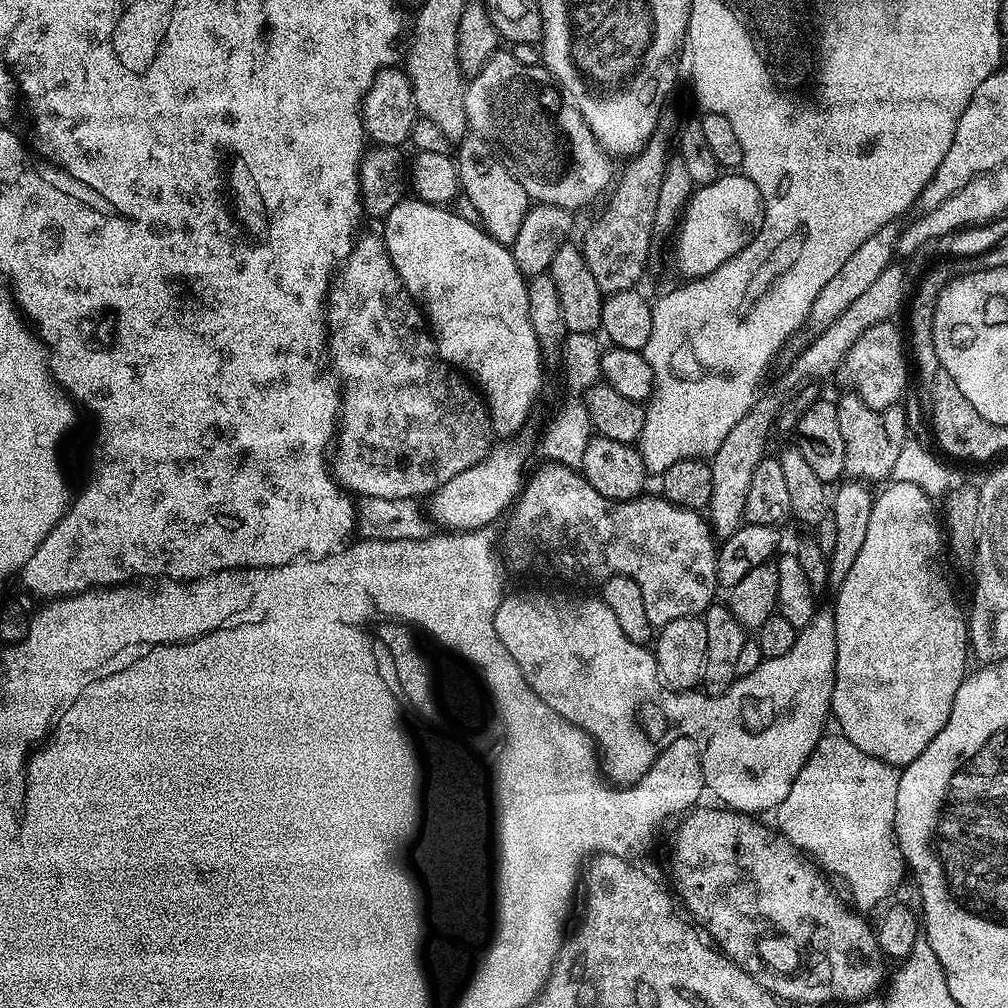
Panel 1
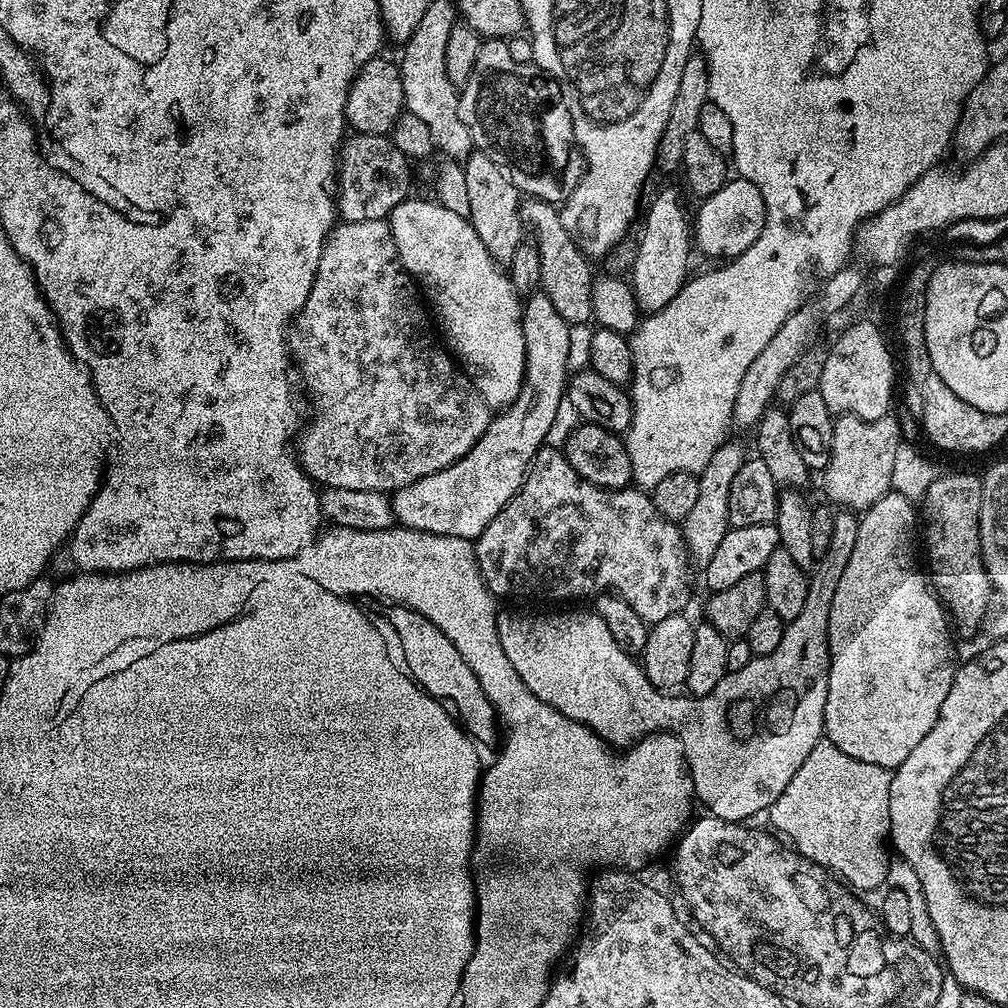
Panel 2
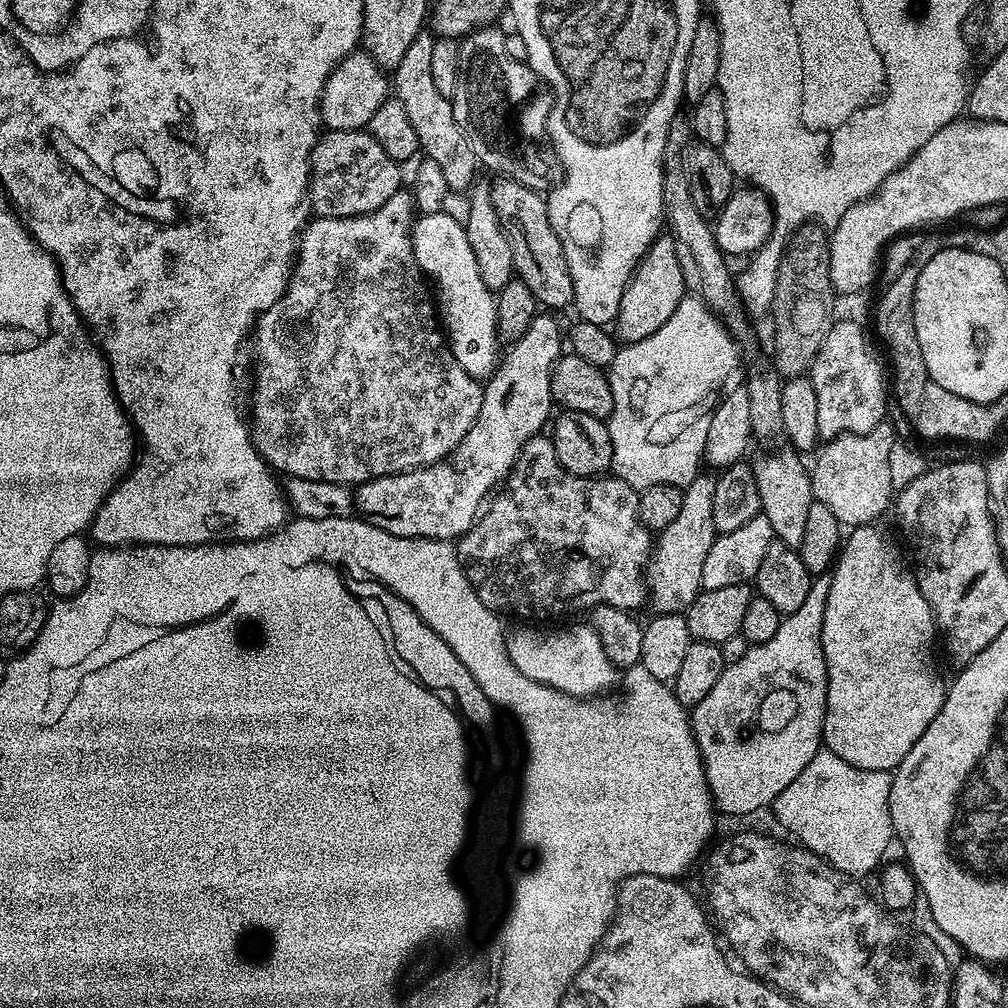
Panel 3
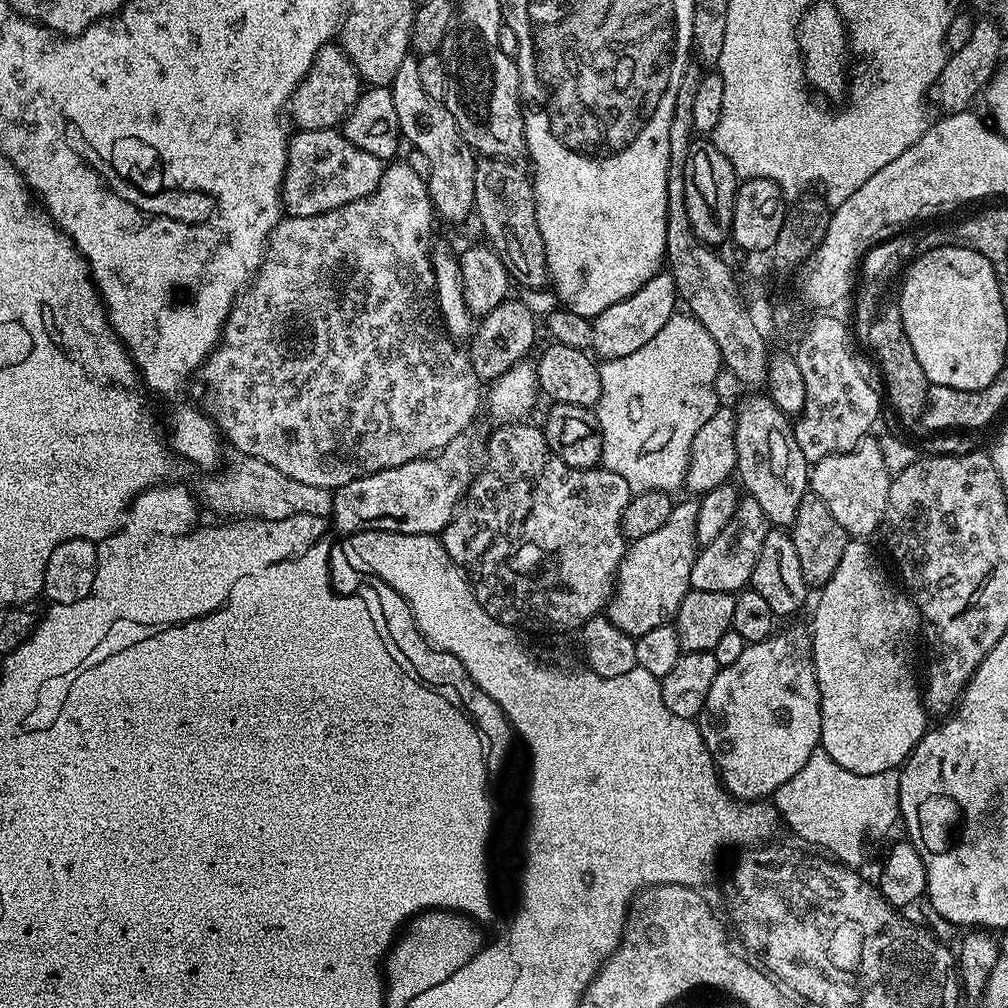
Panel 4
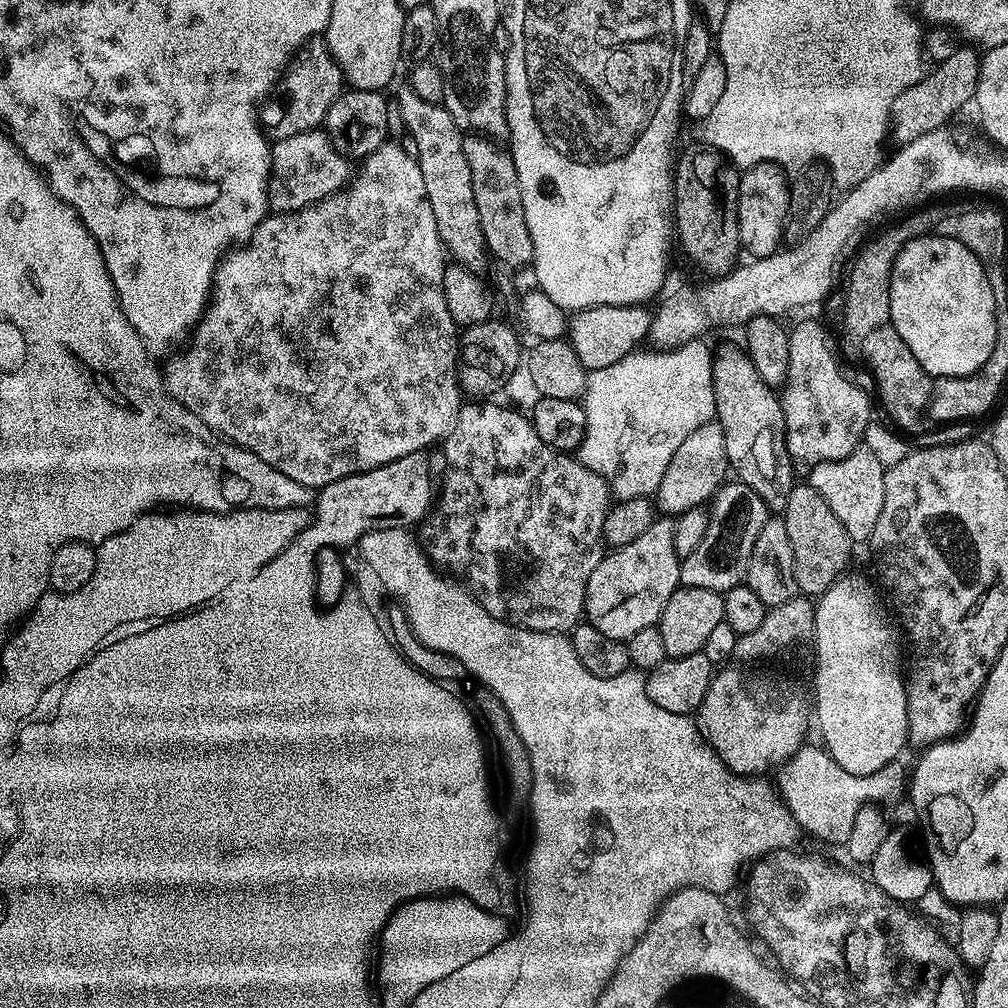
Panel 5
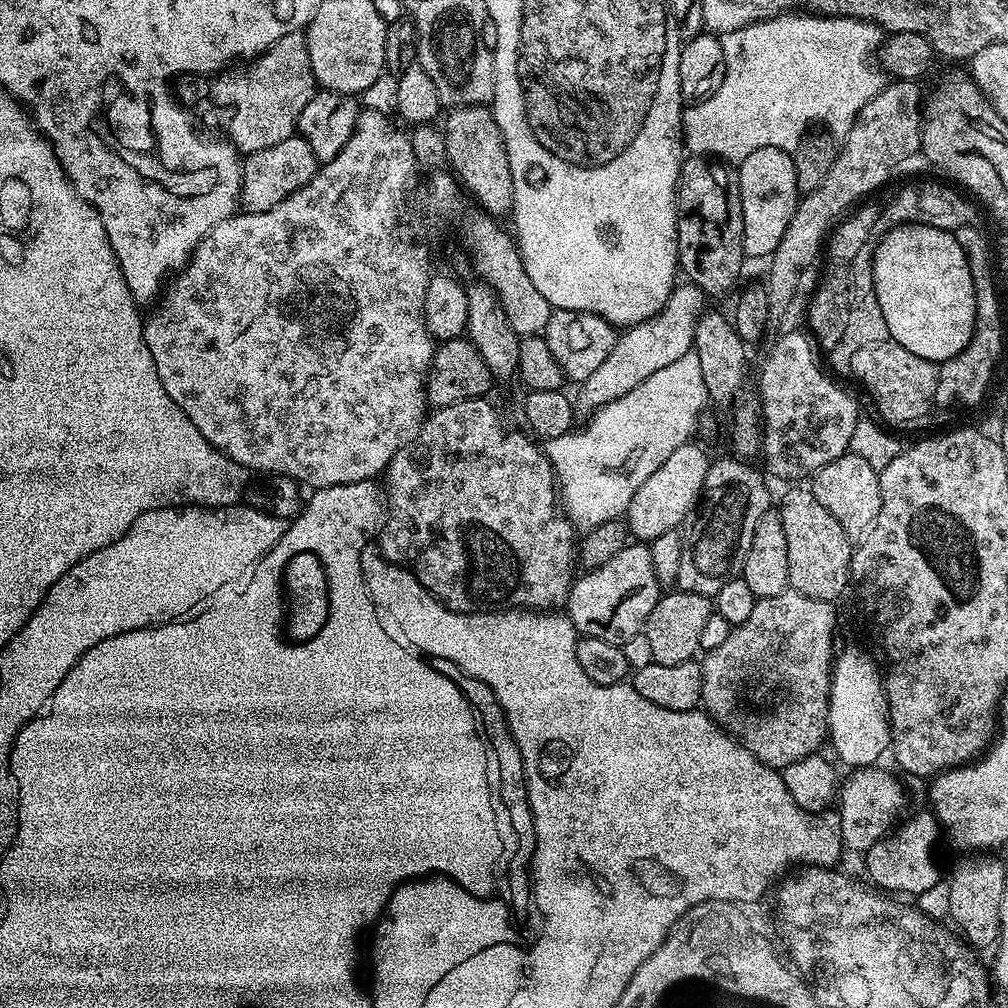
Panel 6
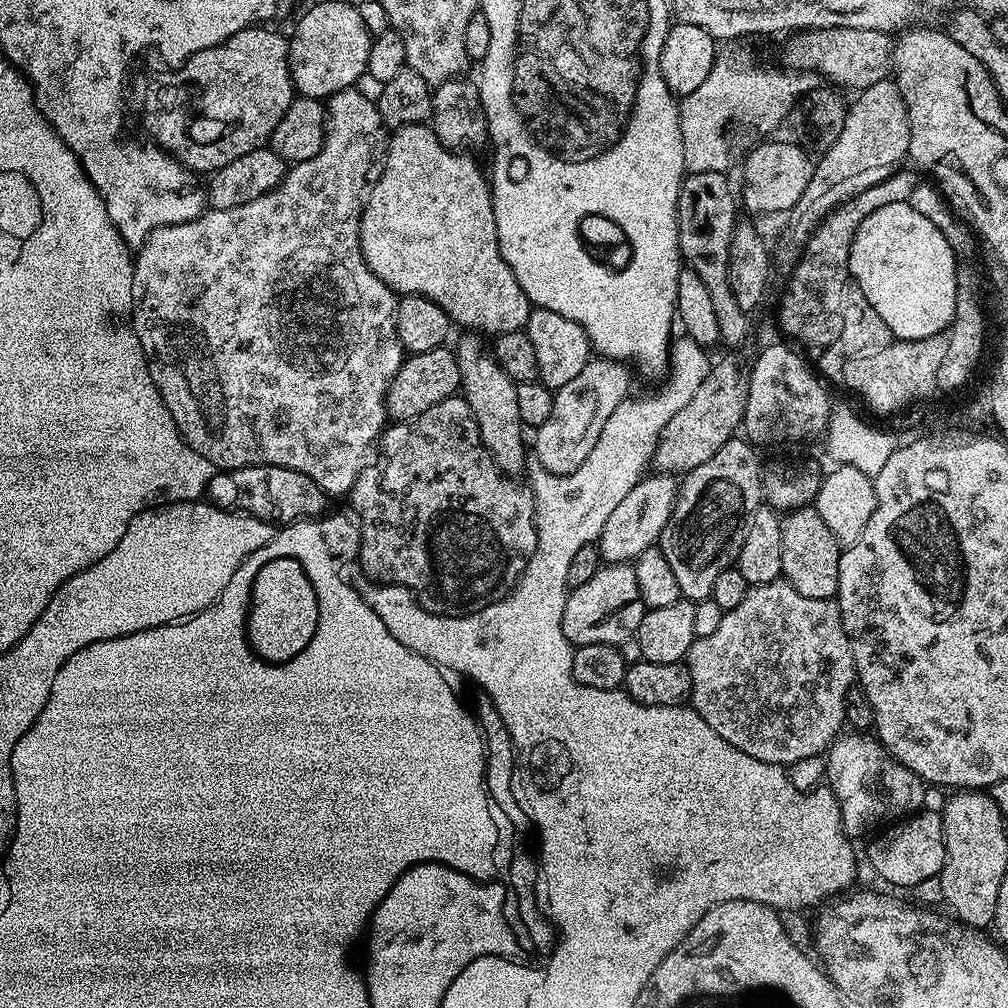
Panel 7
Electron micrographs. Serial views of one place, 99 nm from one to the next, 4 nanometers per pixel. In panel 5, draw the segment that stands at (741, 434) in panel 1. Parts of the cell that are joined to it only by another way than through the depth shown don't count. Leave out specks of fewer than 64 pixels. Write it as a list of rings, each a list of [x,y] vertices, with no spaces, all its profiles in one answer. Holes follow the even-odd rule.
[[[668,518],[653,519],[650,530],[621,548],[601,555],[584,591],[584,616],[606,638],[627,642],[638,630],[657,627],[670,594],[681,587],[680,562],[674,550],[674,523]]]

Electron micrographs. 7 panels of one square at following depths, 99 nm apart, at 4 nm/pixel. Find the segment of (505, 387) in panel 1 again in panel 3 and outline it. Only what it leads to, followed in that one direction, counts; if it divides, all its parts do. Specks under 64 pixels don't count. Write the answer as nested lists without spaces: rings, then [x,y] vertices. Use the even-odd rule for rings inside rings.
[[[442,211],[421,215],[412,225],[412,253],[434,289],[438,316],[454,358],[478,381],[492,376],[502,360],[498,300],[493,289],[482,282],[482,274],[478,274],[478,258],[474,258],[467,227]]]

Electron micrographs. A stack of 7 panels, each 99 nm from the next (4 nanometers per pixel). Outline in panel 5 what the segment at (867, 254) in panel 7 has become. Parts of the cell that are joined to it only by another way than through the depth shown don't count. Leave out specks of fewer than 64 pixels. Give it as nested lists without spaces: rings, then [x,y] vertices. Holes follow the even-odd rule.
[[[929,234],[907,240],[892,264],[890,308],[886,311],[890,327],[910,346],[929,376],[958,377],[974,375],[983,367],[996,345],[996,303],[986,270],[966,246],[947,236]]]

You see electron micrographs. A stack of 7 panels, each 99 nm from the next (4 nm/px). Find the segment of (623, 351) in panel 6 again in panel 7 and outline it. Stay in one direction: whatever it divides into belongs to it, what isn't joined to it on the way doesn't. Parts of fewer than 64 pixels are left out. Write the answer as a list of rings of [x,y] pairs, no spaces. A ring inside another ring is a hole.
[[[592,358],[582,370],[582,374],[578,374],[573,380],[566,382],[566,386],[555,389],[552,398],[552,414],[535,429],[536,452],[534,448],[534,456],[540,459],[539,467],[545,473],[554,476],[568,476],[574,470],[578,470],[578,466],[582,466],[582,462],[586,462],[586,458],[590,458],[590,450],[594,450],[594,446],[598,446],[598,438],[602,434],[610,414],[614,414],[614,410],[618,410],[622,401],[629,399],[628,372],[624,368],[627,367],[623,363],[614,360]]]

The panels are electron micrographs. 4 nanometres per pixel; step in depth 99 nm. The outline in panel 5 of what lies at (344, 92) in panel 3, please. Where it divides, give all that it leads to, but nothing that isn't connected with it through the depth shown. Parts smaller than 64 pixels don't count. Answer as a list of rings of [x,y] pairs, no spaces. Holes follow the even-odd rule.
[[[313,38],[304,41],[304,44],[292,53],[282,73],[282,85],[284,84],[288,101],[276,120],[275,135],[283,137],[319,129],[333,101],[339,98],[344,83],[344,76],[332,61],[332,55],[329,54],[323,39]]]

